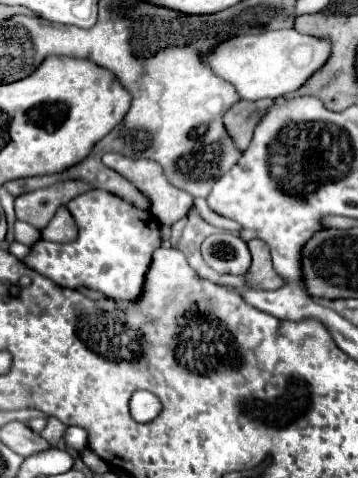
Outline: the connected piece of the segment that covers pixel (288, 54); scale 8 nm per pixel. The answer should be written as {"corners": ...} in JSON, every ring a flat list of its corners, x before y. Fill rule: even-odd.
{"corners":[[294,29,282,31,248,31,230,41,224,41,216,47,216,51,208,57,210,67,216,75,230,81,242,99,258,101,264,97,278,99,292,91,298,91,306,79,310,79,320,67,328,61,332,49,330,39,318,39,312,35,302,35]]}

